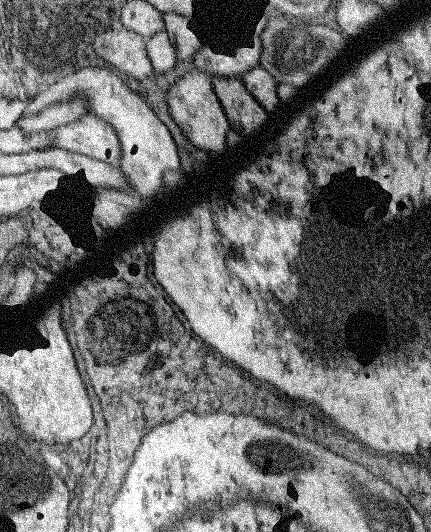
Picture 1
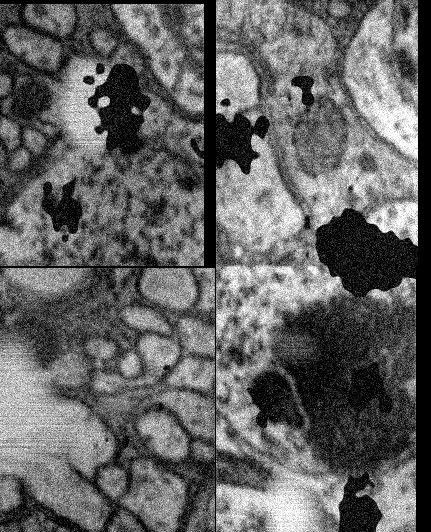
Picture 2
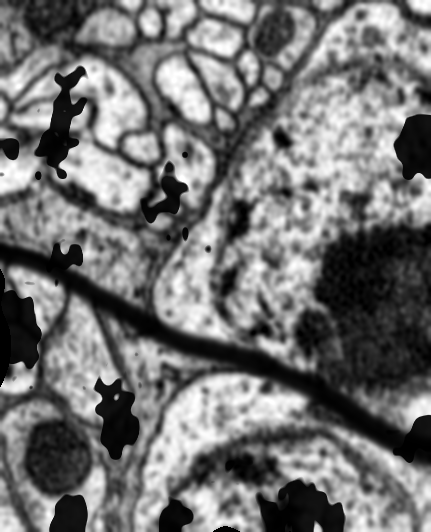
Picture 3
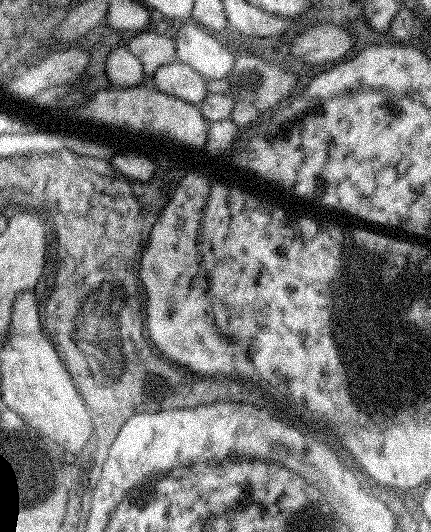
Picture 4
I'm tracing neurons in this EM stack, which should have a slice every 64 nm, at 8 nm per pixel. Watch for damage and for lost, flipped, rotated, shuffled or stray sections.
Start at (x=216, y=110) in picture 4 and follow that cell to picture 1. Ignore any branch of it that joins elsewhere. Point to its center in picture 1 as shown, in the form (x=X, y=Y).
(x=260, y=83)

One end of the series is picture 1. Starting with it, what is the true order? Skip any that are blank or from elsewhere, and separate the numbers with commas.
1, 3, 2, 4

